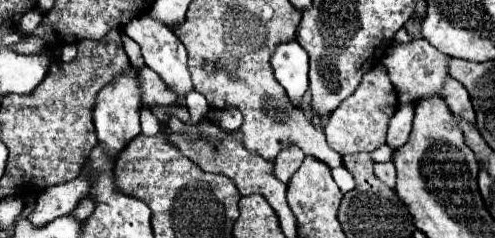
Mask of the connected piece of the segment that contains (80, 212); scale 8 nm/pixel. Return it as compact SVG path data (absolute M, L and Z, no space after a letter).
M85 197L85 199L81 199L79 201L79 205L71 211L71 215L75 217L75 219L79 219L79 221L85 221L91 213L93 213L93 199L89 199L89 197Z

